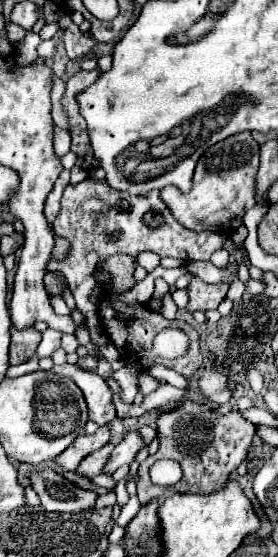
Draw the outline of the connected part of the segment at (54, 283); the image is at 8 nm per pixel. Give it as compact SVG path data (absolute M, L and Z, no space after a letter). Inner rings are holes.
M48 272L46 278L44 278L44 284L46 284L48 292L52 292L52 294L62 294L62 288L64 288L64 286L60 284L60 276L58 276L58 274Z

